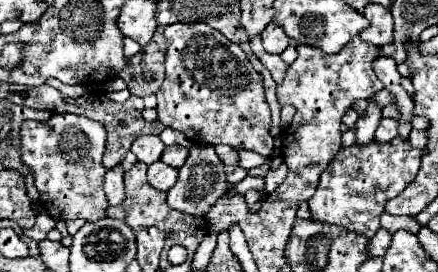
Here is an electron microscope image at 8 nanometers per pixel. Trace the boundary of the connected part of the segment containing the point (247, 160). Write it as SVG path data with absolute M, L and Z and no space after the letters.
M239 151L239 165L243 169L251 169L251 167L259 167L263 163L267 163L267 157L261 157L257 153L249 153L249 151Z

